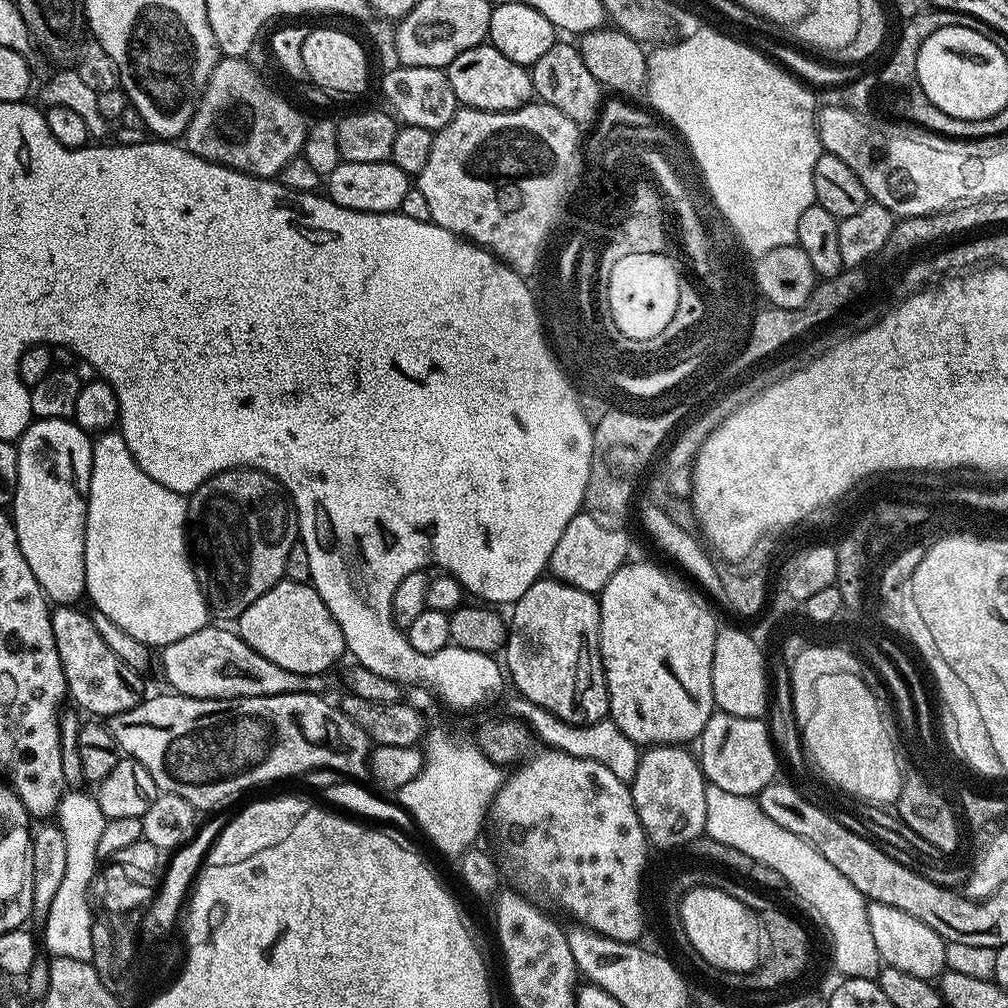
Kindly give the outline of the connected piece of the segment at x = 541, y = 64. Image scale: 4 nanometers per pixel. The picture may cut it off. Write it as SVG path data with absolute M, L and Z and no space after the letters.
M557 42L550 46L550 50L546 50L546 54L542 54L542 58L538 58L538 62L531 65L532 74L532 91L543 103L554 106L554 110L562 110L562 114L566 114L566 118L570 118L577 126L590 126L597 123L598 117L602 111L602 86L598 82L598 78L594 78L594 74L590 74L589 67L582 58L579 47L575 43L563 44Z

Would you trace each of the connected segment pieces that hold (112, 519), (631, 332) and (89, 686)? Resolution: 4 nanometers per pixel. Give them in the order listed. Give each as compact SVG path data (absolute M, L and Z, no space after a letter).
M109 430L101 432L95 437L92 445L92 476L86 481L86 499L88 502L88 513L84 523L84 565L86 566L86 578L84 587L86 589L87 599L91 607L102 610L110 622L122 626L130 638L138 638L138 642L149 646L165 646L170 643L176 643L179 639L186 638L187 635L194 634L210 624L210 613L208 603L204 600L204 589L201 588L196 577L196 568L194 567L193 557L190 555L190 540L186 535L188 528L188 506L185 497L174 490L166 490L150 474L146 474L136 464L135 458L130 454L130 446L126 446L124 436L119 430Z
M663 251L654 253L630 253L619 259L610 272L606 275L608 282L608 294L606 301L608 313L612 316L616 325L627 338L650 339L655 336L663 337L664 331L674 318L674 310L678 305L679 282L681 280L681 269L676 269L676 264Z
M56 606L51 609L54 646L58 646L67 695L70 700L72 696L77 709L85 713L93 712L96 715L93 717L117 716L139 704L142 699L137 669L123 664L118 654L114 654L114 650L102 642L102 634L94 630L94 622L90 622L87 611L79 612L78 609L76 606Z

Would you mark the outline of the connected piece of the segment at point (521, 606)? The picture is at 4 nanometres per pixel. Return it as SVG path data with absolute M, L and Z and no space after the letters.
M541 578L535 580L530 586L530 590L526 590L526 594L522 594L522 598L518 598L511 605L512 620L506 624L506 647L502 652L502 660L506 665L507 675L510 677L510 684L517 688L519 695L530 703L536 703L538 706L545 708L550 714L565 720L567 723L584 725L594 724L599 720L605 719L609 715L608 711L608 683L604 680L604 664L600 661L600 602L593 593L583 592L569 584L563 584L562 581L555 578Z

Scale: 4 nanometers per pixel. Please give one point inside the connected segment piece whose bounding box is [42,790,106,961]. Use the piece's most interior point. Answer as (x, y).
(68, 928)

